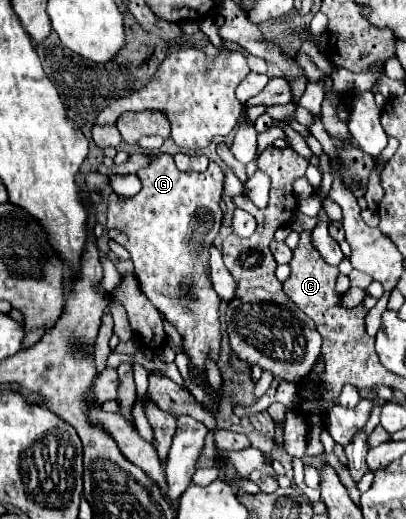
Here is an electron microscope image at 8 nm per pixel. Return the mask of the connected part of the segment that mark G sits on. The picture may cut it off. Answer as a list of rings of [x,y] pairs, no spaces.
[[[158,155],[150,167],[140,169],[138,177],[142,181],[142,191],[134,197],[128,197],[124,205],[116,205],[116,195],[108,199],[108,235],[124,249],[130,251],[136,277],[140,281],[142,293],[148,301],[180,331],[184,339],[184,349],[196,367],[204,375],[204,359],[218,359],[220,349],[220,321],[218,321],[218,305],[220,297],[212,287],[208,273],[208,247],[214,243],[220,223],[222,209],[218,207],[222,197],[222,181],[224,173],[218,163],[210,163],[202,173],[184,173],[174,165],[172,155]]]

